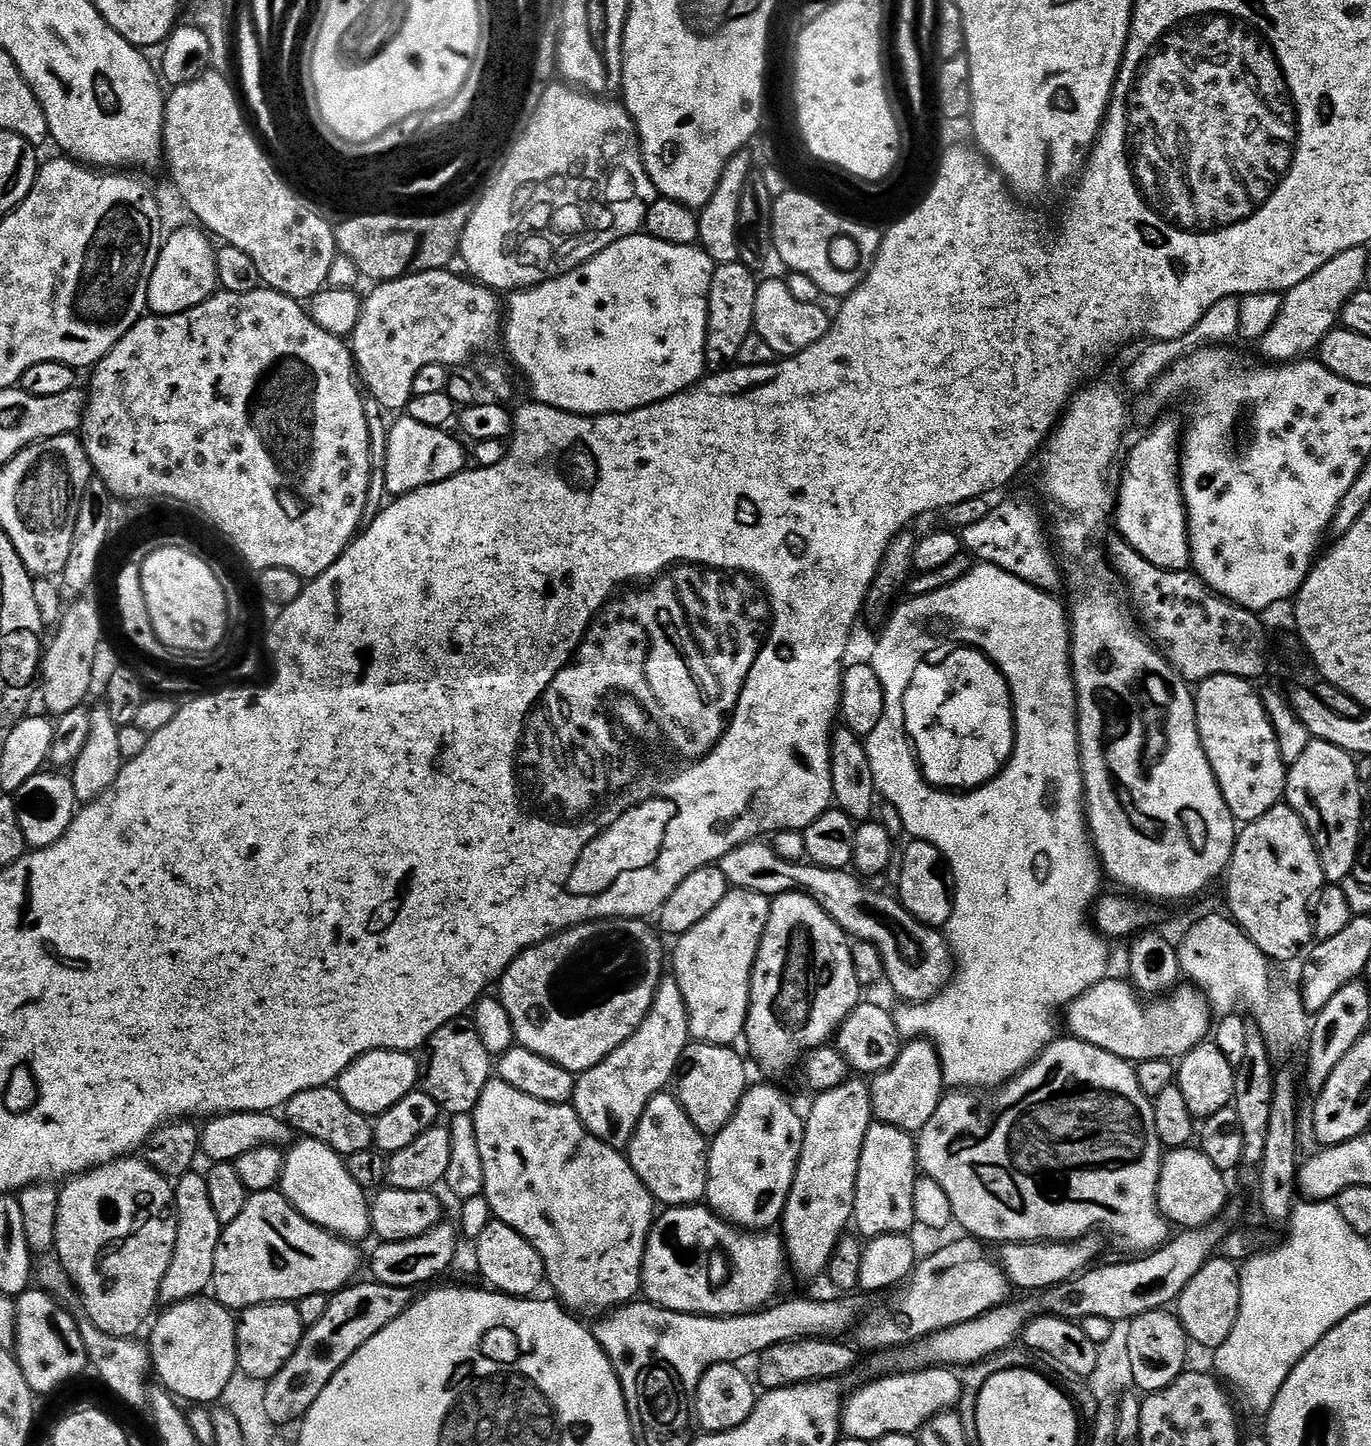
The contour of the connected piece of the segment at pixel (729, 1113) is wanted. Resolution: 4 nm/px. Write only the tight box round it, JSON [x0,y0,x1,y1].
[676,1042,750,1138]

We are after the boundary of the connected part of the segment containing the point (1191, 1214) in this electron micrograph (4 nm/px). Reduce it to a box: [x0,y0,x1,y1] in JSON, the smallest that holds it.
[1156,1147,1229,1229]

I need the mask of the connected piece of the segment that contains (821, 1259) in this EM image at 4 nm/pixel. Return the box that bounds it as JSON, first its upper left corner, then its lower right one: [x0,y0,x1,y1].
[782,1078,874,1280]

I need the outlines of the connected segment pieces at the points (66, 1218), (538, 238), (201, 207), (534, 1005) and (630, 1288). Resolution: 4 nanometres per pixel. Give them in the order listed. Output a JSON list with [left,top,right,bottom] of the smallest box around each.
[[54,1158,176,1337],[458,82,658,294],[163,70,338,302],[498,918,666,1074],[470,1078,658,1318]]

